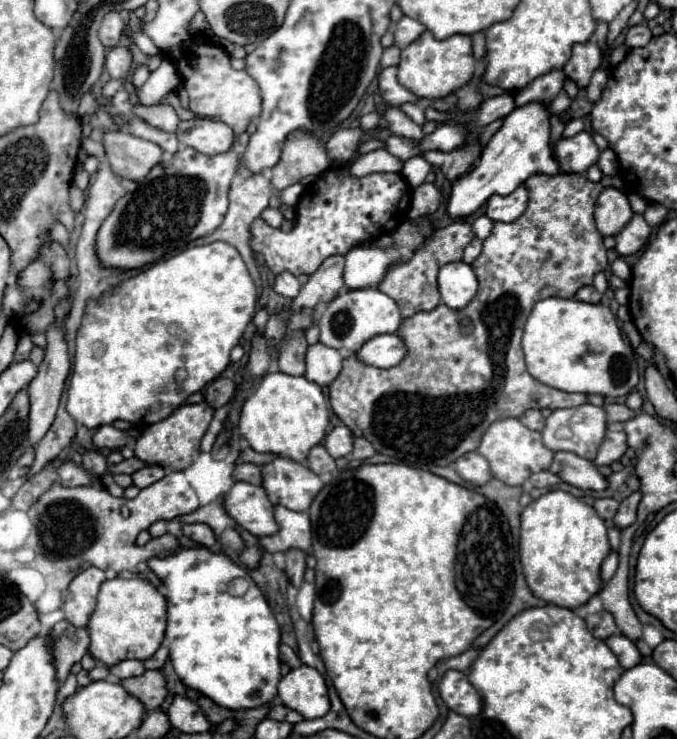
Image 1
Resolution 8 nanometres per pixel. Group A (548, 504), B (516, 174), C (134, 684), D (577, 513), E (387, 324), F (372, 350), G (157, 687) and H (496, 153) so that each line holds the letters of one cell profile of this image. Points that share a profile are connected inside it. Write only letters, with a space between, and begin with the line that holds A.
A D
B H
C G
E
F

